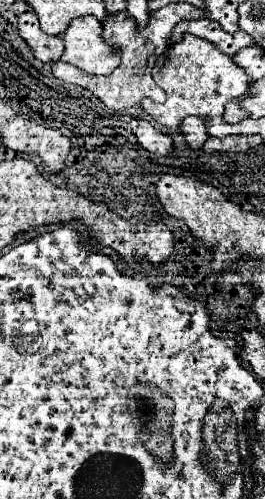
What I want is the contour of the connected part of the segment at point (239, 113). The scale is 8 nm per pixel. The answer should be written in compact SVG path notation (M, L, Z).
M232 99L230 103L228 103L228 123L238 123L238 121L242 121L242 119L246 119L248 117L248 113L240 107L240 99Z

